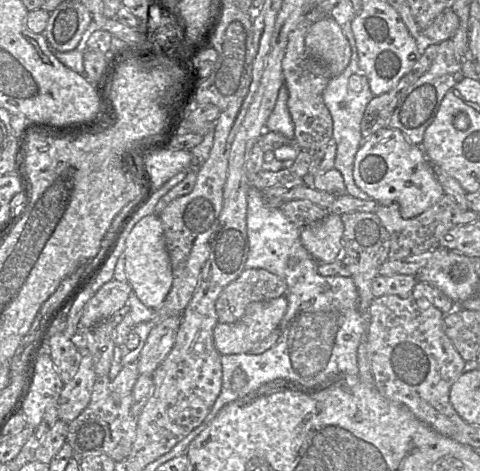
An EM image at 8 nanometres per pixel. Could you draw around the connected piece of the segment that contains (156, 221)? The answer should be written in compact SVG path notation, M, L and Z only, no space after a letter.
M158 215L143 217L127 237L124 257L124 270L127 283L138 300L148 308L157 310L163 303L172 285L172 270L165 246L163 225Z

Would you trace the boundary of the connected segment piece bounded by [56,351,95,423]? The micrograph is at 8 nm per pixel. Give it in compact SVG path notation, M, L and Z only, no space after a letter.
M81 351L81 359L77 372L70 381L64 383L57 400L58 419L70 423L89 404L95 371L93 360L88 351Z

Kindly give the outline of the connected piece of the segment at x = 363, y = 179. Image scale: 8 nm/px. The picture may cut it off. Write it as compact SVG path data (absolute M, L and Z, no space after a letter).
M382 128L363 140L355 156L353 178L379 205L396 205L404 219L422 214L445 195L424 150L395 128Z

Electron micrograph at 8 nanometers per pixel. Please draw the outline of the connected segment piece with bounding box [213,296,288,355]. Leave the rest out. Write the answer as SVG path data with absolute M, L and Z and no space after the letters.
M285 296L252 302L237 322L218 322L213 329L216 350L220 355L250 352L279 327L287 305Z

